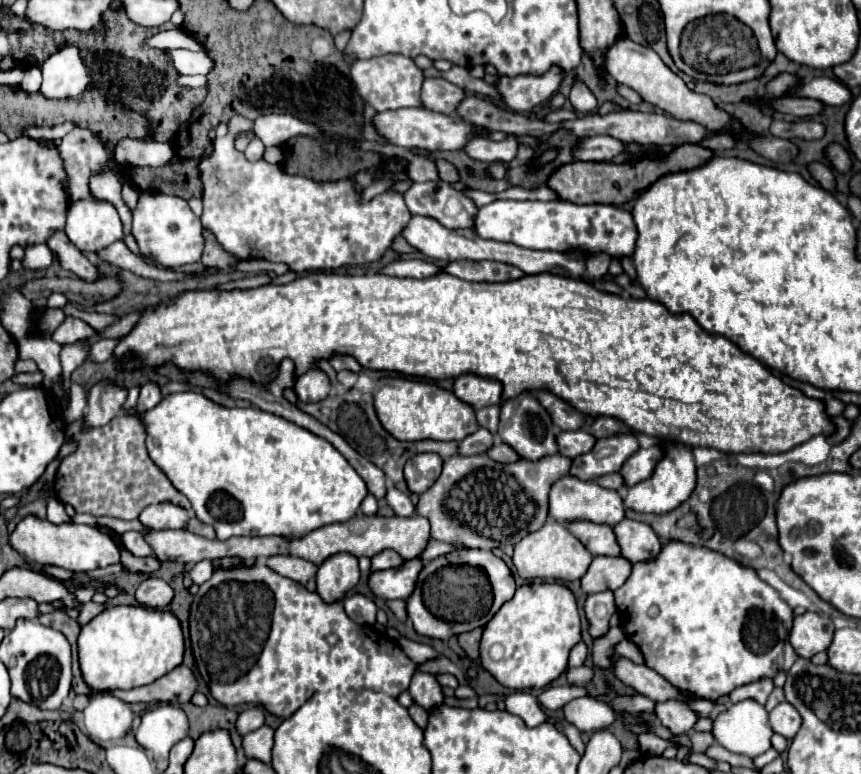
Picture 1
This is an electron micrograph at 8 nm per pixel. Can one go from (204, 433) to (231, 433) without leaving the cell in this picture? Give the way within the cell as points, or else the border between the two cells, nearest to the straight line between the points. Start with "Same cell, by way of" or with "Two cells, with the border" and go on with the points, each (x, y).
Same cell, by way of (225, 439)

